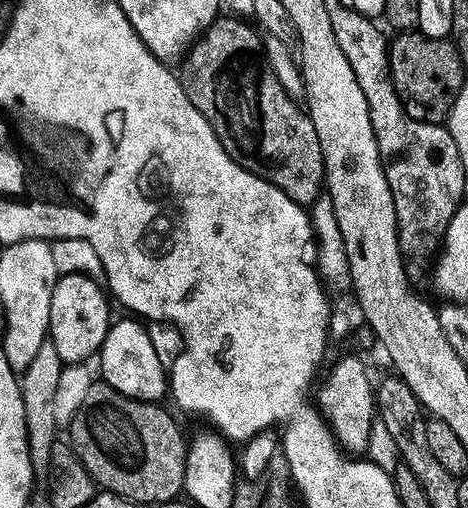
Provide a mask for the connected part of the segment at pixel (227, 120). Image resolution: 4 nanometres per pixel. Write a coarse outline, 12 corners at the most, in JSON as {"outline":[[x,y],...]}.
{"outline":[[217,17],[180,83],[234,164],[311,208],[312,119],[261,35]]}

